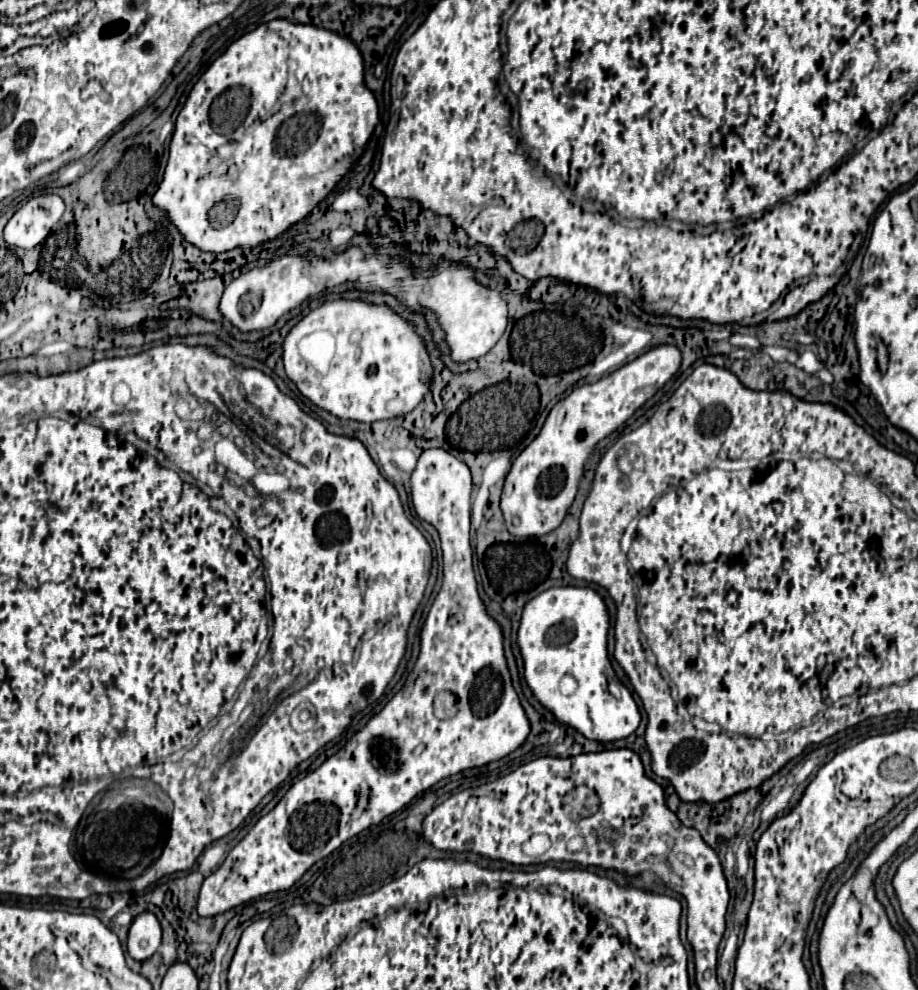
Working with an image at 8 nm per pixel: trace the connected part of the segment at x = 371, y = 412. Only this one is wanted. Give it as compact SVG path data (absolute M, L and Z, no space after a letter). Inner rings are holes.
M328 300L310 310L284 340L286 376L298 386L300 394L332 416L356 422L376 422L412 412L430 390L422 374L422 348L412 322L404 320L390 306L368 306L360 300Z

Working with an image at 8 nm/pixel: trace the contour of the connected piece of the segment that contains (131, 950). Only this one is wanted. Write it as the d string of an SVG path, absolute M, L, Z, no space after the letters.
M144 912L130 926L128 954L134 960L144 962L158 950L160 940L162 940L160 922L156 920L156 916L152 912Z

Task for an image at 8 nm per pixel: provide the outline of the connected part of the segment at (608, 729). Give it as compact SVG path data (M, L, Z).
M560 586L532 598L518 626L518 648L524 660L524 678L534 698L566 724L590 740L612 742L628 738L640 724L640 710L612 670L606 650L608 610L592 588Z

